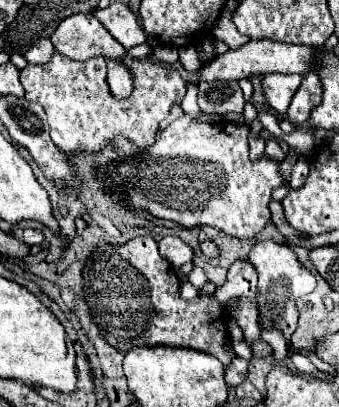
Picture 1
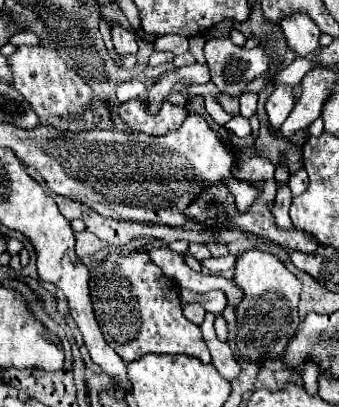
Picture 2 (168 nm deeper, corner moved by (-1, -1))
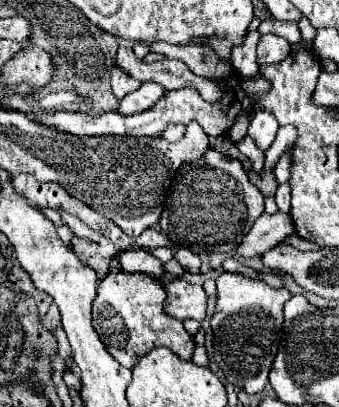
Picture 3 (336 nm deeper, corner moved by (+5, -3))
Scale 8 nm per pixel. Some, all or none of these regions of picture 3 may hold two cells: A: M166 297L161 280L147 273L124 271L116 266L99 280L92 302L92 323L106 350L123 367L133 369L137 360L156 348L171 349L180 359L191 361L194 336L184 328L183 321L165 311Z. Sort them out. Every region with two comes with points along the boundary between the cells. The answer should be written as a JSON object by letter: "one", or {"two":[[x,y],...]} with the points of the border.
{"A":"one"}

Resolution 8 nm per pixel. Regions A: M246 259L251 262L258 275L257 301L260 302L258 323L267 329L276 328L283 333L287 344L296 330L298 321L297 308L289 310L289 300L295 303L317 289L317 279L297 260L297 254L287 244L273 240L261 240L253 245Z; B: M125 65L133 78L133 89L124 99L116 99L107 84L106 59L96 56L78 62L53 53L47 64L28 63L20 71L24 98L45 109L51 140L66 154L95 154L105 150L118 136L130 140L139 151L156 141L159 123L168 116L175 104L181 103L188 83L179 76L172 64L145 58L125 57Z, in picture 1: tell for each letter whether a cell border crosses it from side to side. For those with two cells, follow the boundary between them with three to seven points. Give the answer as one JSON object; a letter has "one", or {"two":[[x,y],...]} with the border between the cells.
{"A":"one","B":"one"}

